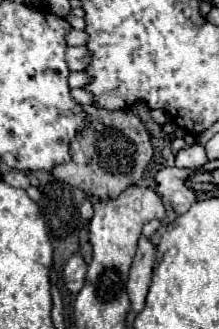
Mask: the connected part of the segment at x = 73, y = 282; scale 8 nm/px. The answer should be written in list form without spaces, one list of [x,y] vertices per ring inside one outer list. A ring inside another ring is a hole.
[[[75,252],[65,268],[63,268],[63,278],[65,278],[65,284],[71,292],[79,292],[83,288],[83,282],[85,282],[85,274],[87,274],[87,264],[83,260],[83,256],[79,252]]]

